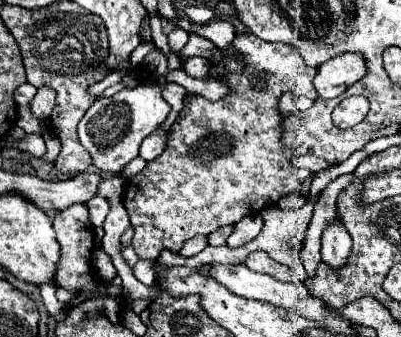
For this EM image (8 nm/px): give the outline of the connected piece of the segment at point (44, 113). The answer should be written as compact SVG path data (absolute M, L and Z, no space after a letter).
M40 87L38 93L34 95L34 99L30 101L30 111L32 111L34 117L44 121L52 113L54 103L56 103L56 93L52 89L48 89L48 87Z

